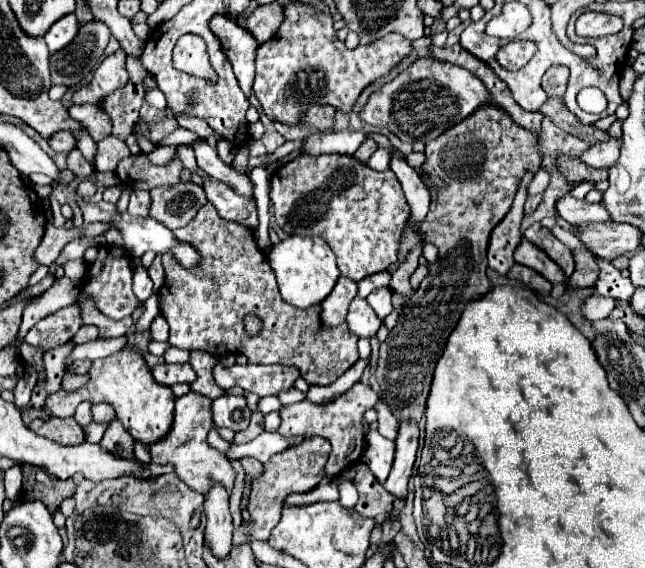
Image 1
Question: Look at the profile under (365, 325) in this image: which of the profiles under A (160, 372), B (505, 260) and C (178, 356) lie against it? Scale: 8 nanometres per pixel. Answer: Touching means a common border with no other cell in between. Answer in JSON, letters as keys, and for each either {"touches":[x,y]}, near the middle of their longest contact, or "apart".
{"A":"apart","B":"apart","C":"apart"}

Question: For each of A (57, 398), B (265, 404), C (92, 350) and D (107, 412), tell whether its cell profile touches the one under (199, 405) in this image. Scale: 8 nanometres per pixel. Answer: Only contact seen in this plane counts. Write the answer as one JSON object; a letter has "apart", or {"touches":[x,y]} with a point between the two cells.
{"A":{"touches":[169,426]},"B":"apart","C":"apart","D":"apart"}

